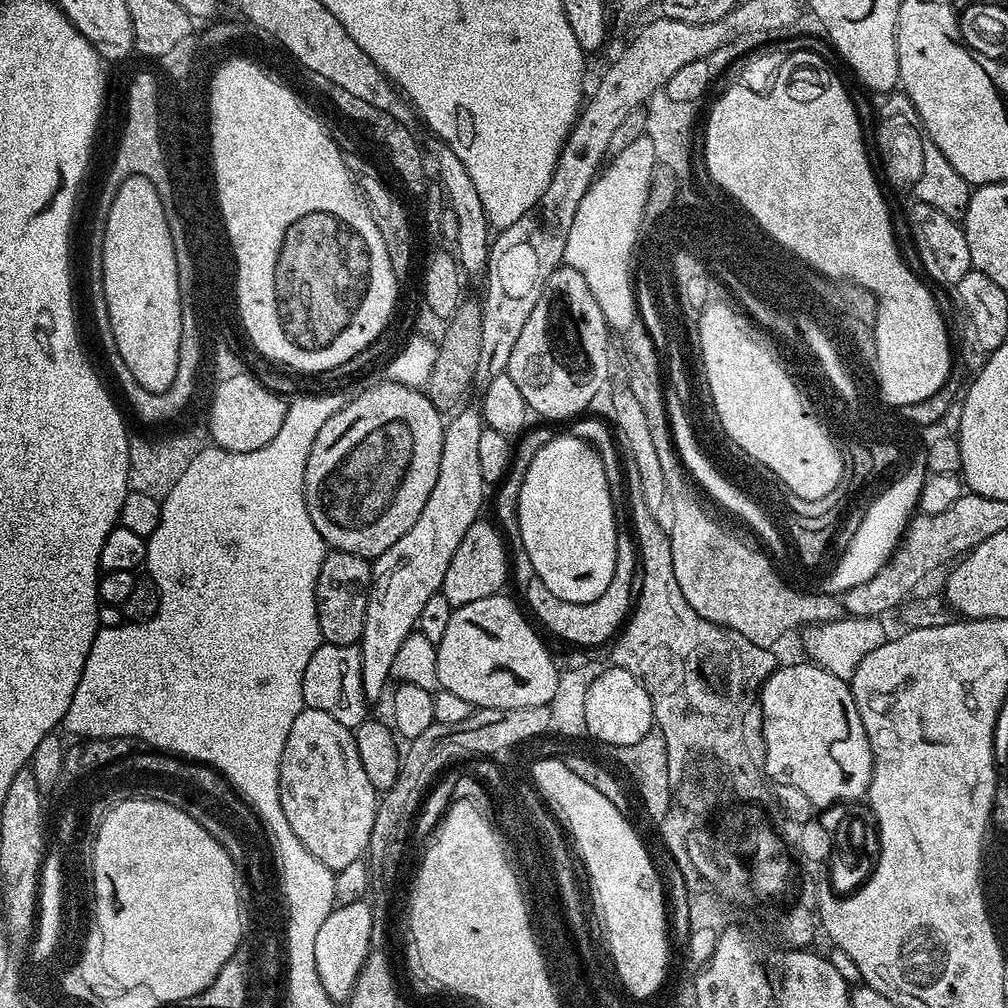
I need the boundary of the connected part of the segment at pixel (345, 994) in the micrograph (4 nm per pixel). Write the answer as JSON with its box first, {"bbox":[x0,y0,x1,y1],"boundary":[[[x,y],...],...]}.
{"bbox":[314,899,374,1002],"boundary":[[[363,899],[333,908],[330,918],[318,926],[318,938],[314,938],[314,962],[318,966],[318,978],[326,994],[337,1002],[348,999],[367,960],[374,911],[373,905],[368,903],[367,899]]]}

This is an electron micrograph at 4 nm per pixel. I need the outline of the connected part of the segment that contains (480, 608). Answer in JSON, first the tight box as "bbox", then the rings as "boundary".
{"bbox":[436,595,561,709],"boundary":[[[504,595],[478,598],[478,602],[459,605],[453,611],[450,622],[446,625],[446,634],[442,642],[436,645],[440,688],[466,698],[466,702],[470,702],[477,709],[551,705],[561,675],[556,670],[553,653],[548,653],[547,646],[540,641],[541,633],[528,625],[529,617],[522,608],[520,613],[519,606]]]}

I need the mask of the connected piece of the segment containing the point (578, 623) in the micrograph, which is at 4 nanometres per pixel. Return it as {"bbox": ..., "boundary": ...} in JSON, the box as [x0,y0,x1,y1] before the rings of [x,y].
{"bbox":[524,523,638,646],"boundary":[[[627,523],[616,525],[616,561],[614,562],[614,578],[610,578],[610,586],[606,586],[602,598],[589,604],[575,604],[566,602],[535,578],[527,581],[524,596],[528,599],[527,611],[540,619],[539,627],[545,633],[553,632],[560,640],[565,640],[568,646],[588,646],[584,644],[604,644],[613,639],[624,628],[626,621],[634,607],[634,585],[638,580],[638,549],[634,539],[634,532]]]}

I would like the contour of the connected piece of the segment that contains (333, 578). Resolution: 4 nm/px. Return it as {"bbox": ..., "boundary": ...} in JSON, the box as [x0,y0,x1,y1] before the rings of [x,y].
{"bbox":[316,550,372,646],"boundary":[[[335,550],[325,555],[316,583],[316,613],[323,643],[338,646],[359,645],[371,588],[372,564],[365,557]]]}

